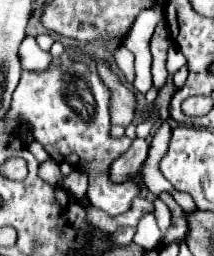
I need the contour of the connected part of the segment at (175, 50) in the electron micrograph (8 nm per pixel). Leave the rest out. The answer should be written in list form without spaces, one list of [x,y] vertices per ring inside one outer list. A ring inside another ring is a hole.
[[[171,43],[169,55],[167,55],[167,71],[169,71],[169,73],[175,73],[175,71],[179,71],[179,67],[183,67],[185,63],[187,63],[187,59],[181,55],[181,49]]]

